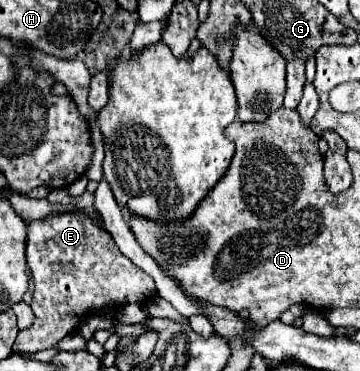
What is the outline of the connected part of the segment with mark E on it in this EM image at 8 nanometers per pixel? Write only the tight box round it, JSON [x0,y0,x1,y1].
[16,211,156,353]

